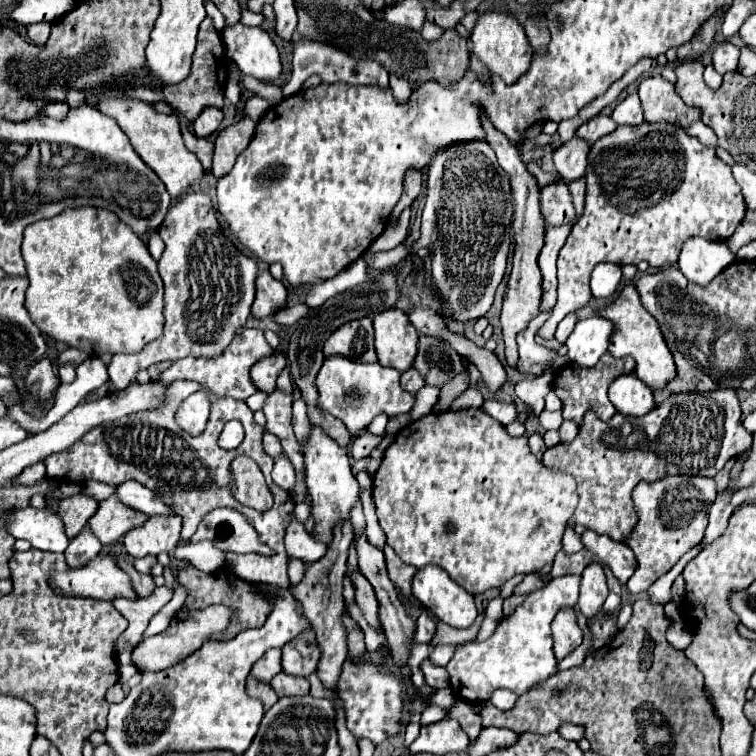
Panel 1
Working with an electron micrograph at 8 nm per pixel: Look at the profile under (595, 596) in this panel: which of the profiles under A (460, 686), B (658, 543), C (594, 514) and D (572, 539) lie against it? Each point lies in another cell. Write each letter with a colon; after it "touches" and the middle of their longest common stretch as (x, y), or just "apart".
A: touches (579, 588)
B: apart
C: apart
D: apart

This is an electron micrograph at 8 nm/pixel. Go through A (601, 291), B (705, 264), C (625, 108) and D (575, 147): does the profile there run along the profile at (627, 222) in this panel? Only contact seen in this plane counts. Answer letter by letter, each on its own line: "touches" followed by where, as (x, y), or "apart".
A: touches (594, 268)
B: touches (696, 236)
C: touches (630, 125)
D: touches (587, 160)

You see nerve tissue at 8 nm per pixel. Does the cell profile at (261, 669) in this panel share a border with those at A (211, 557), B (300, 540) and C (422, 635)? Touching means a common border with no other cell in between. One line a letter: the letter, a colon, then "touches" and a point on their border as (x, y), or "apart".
A: apart
B: apart
C: apart

